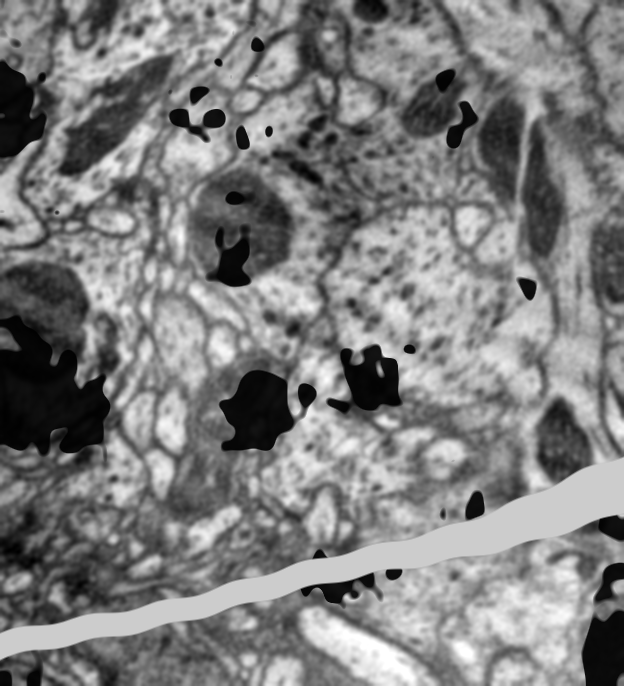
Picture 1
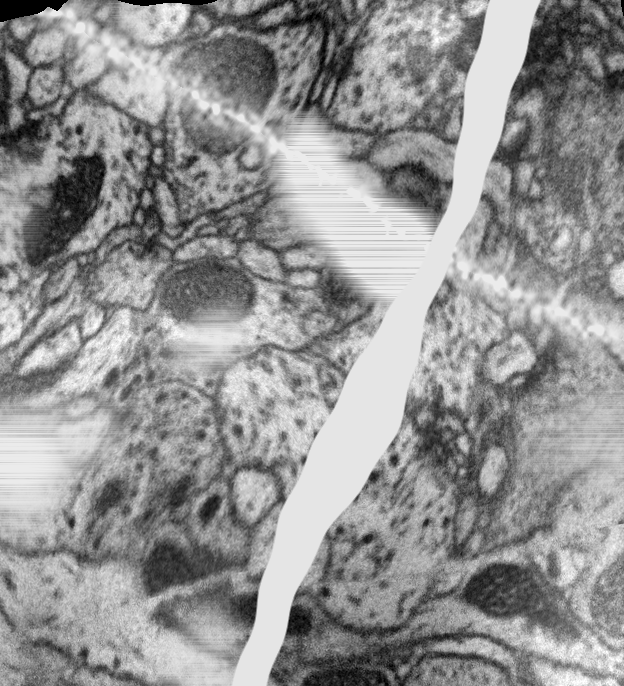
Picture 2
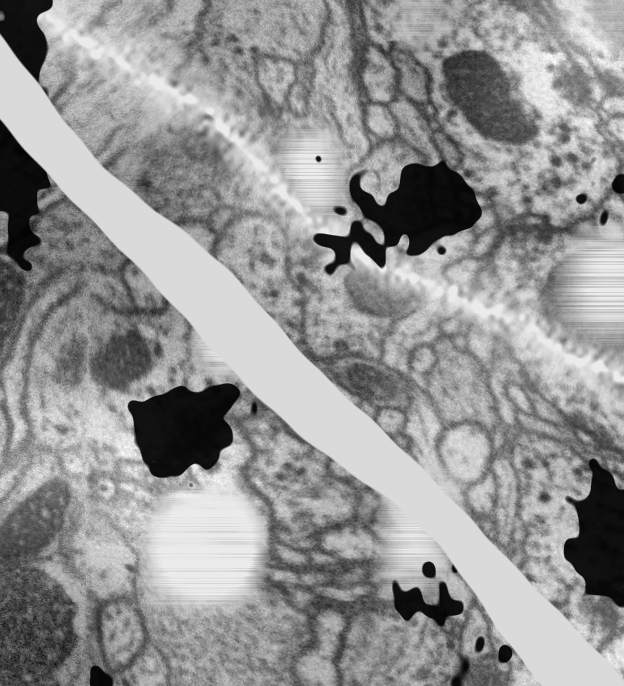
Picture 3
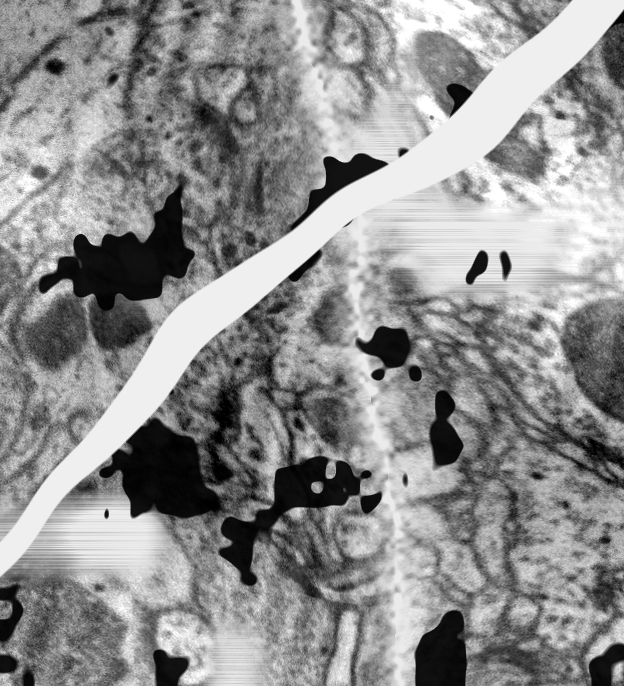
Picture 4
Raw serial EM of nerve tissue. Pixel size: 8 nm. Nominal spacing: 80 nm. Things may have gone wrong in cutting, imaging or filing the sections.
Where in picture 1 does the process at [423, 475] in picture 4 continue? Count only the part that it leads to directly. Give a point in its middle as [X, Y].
[169, 415]

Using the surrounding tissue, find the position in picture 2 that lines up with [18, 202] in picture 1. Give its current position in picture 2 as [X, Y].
[119, 101]

